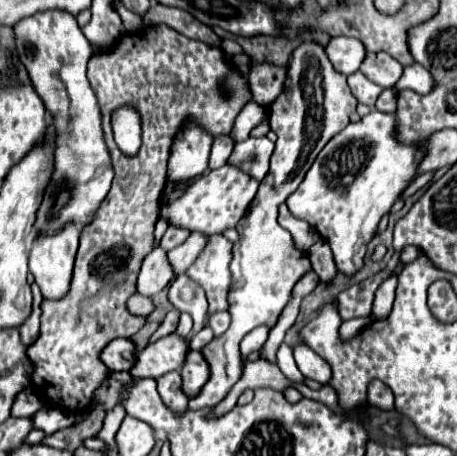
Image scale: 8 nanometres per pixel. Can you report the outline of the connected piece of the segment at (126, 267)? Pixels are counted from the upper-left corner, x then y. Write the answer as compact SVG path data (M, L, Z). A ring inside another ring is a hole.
M163 23L149 25L143 33L125 33L109 51L103 51L103 55L93 55L87 65L87 79L97 95L97 103L103 117L101 119L103 137L111 155L115 177L109 195L101 201L99 209L95 211L95 219L81 229L83 233L79 239L79 251L75 257L73 279L67 297L63 295L61 299L41 301L41 333L37 341L27 349L27 355L33 361L35 391L47 403L65 407L69 411L87 409L95 385L99 385L99 381L103 381L103 377L109 375L99 359L103 347L111 339L133 337L145 325L143 315L129 313L127 301L131 295L139 293L137 275L143 257L147 257L147 253L151 253L151 249L155 247L155 225L159 221L159 213L163 207L161 201L167 183L167 161L171 155L171 145L175 135L189 119L195 121L199 127L203 127L211 137L229 135L237 115L251 101L251 89L247 85L247 79L241 75L241 71L235 69L235 65L225 57L225 53L219 47L211 47L203 41L189 39ZM125 105L135 107L141 117L143 143L137 157L133 159L121 153L121 149L113 139L113 129L111 129L111 113ZM93 309L99 309L99 315L95 315Z

